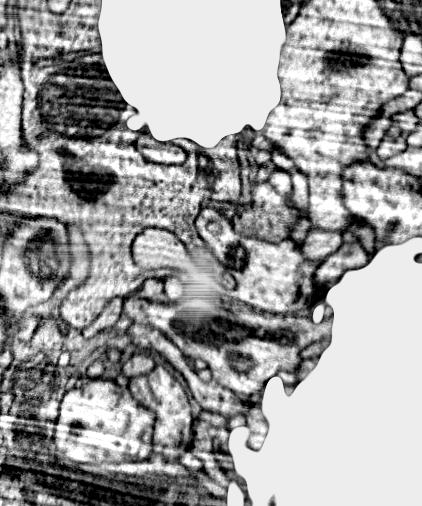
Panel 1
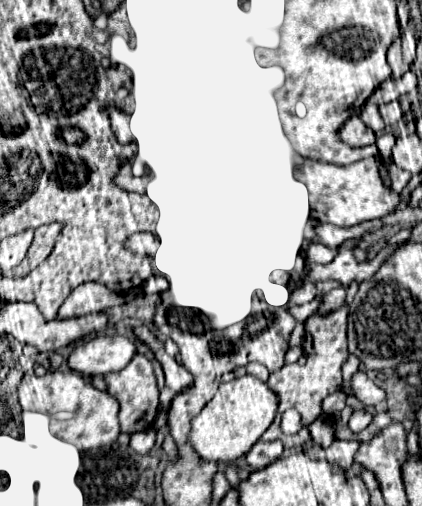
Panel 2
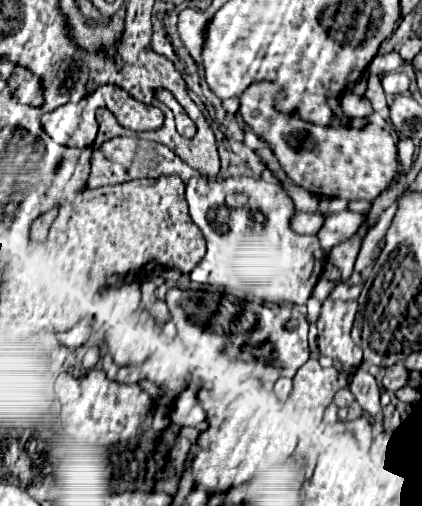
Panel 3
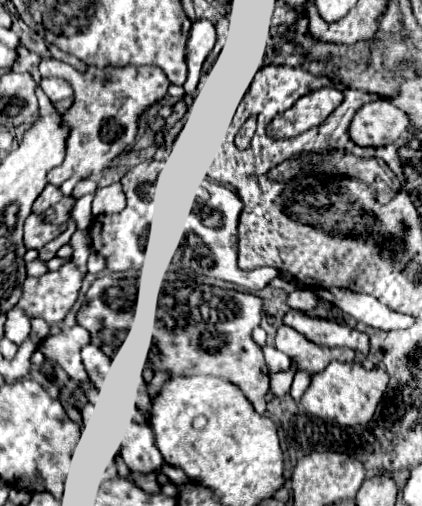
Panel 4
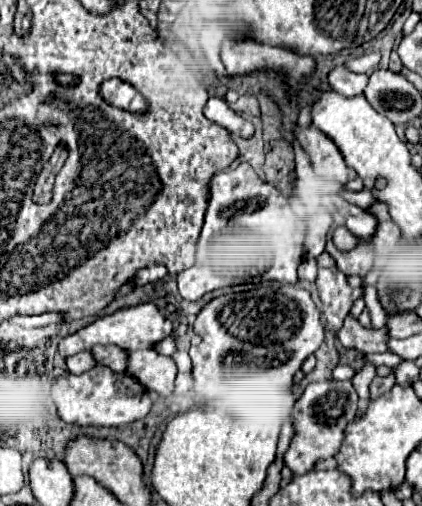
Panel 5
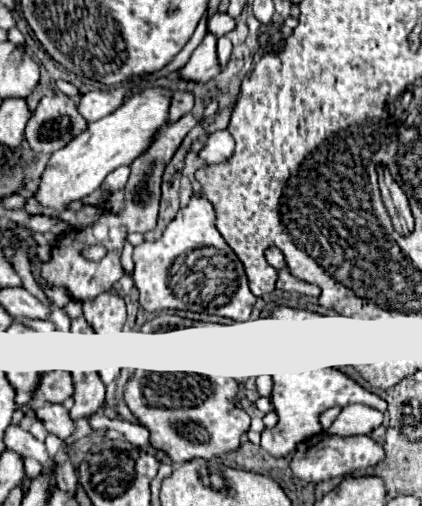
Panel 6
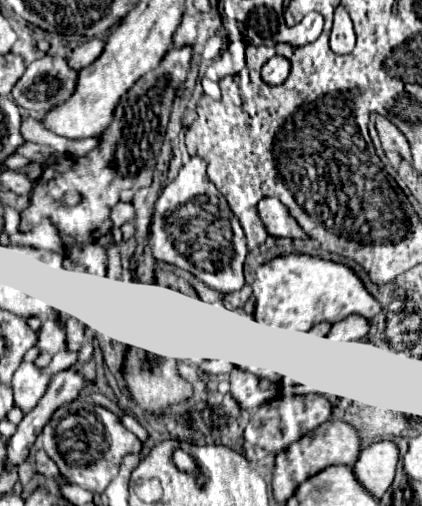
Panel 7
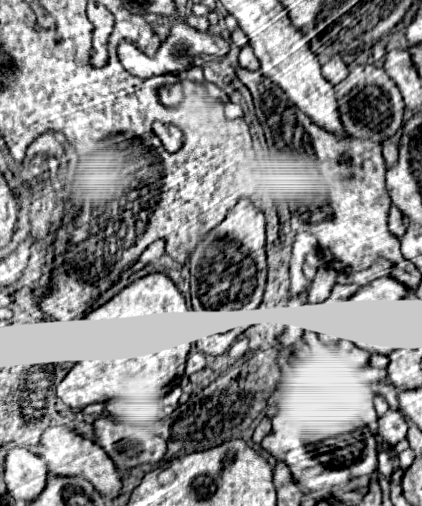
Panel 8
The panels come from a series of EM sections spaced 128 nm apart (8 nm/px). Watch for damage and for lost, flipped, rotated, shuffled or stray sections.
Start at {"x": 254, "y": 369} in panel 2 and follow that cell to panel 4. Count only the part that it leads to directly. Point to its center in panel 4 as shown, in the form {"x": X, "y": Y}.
{"x": 98, "y": 370}

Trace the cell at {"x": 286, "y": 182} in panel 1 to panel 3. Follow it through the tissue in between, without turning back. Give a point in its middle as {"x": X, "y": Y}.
{"x": 304, "y": 201}

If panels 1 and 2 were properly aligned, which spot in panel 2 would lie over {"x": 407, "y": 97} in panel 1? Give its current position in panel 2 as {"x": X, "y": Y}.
{"x": 384, "y": 83}

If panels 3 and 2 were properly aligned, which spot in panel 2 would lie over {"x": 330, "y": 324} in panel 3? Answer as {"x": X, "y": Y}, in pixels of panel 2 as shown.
{"x": 319, "y": 328}

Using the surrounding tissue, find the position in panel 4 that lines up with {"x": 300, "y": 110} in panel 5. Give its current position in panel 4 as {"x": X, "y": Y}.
{"x": 108, "y": 109}

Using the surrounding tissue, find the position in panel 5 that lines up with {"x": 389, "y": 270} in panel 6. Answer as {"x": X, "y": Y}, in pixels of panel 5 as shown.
{"x": 52, "y": 248}

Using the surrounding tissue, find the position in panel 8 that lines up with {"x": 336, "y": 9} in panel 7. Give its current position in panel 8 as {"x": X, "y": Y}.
{"x": 101, "y": 26}

